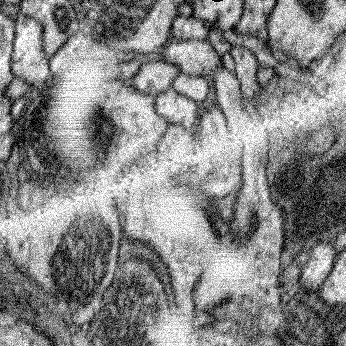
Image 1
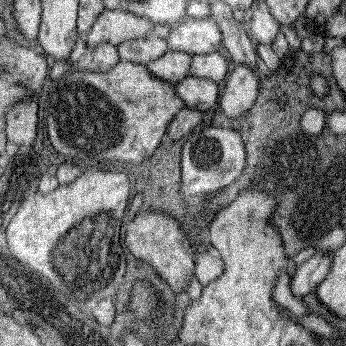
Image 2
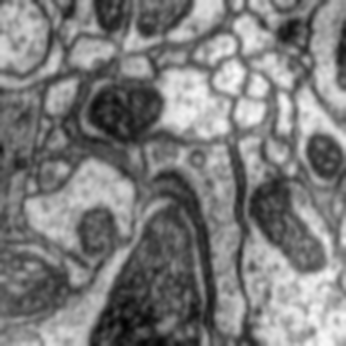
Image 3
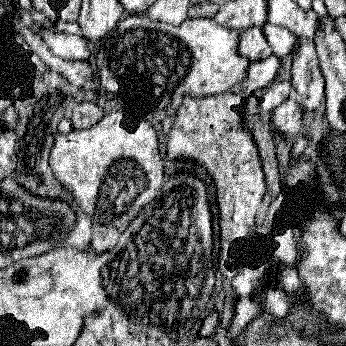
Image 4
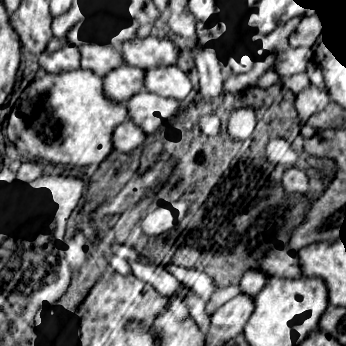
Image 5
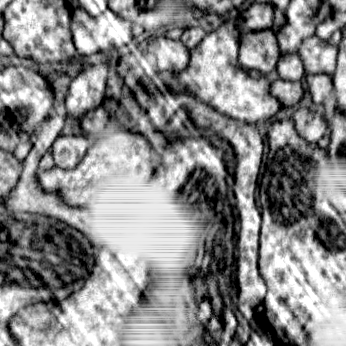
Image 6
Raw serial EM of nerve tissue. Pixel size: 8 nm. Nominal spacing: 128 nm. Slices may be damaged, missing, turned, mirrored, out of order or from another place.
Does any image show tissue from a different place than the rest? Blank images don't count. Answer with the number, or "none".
none

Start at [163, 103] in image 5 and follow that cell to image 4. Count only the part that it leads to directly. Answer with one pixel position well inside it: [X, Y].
[252, 45]

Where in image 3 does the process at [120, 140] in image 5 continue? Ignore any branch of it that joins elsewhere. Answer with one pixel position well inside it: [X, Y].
[247, 114]

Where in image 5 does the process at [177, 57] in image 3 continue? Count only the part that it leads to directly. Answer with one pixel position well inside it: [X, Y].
[100, 59]

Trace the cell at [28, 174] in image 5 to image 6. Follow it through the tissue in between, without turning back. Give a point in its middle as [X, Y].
[68, 151]

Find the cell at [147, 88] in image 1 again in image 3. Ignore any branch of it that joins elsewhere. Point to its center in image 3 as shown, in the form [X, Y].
[220, 46]

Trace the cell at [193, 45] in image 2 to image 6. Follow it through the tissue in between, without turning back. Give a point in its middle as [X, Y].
[319, 57]

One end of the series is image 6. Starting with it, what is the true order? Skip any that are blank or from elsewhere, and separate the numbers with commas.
6, 3, 4, 1, 2, 5

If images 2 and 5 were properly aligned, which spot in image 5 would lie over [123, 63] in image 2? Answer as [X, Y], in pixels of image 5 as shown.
[92, 65]

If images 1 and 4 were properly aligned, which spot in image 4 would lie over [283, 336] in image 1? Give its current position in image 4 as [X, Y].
[308, 296]

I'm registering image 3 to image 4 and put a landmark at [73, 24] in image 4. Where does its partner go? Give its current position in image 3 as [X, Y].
[37, 86]

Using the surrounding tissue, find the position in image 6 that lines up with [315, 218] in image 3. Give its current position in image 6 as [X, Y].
[335, 198]

